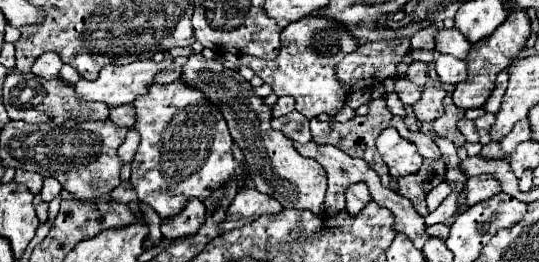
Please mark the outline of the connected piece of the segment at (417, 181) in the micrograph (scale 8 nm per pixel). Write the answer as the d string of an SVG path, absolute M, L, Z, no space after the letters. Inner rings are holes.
M418 171L418 173L412 175L412 177L406 177L406 183L398 183L396 193L400 193L400 195L406 197L406 199L410 199L412 205L416 207L416 211L418 211L422 217L428 213L428 211L424 209L424 201L426 201L428 191L424 191L424 175L422 175L422 171Z

